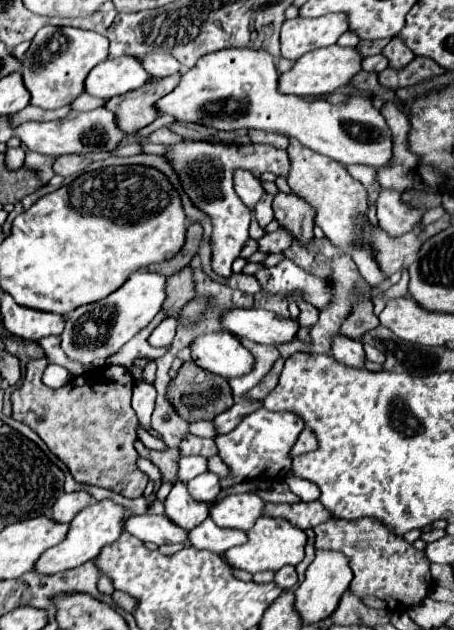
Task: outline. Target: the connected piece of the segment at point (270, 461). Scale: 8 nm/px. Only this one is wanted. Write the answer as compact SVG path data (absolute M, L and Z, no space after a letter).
M264 407L248 413L234 431L228 435L216 437L218 457L228 465L230 473L226 479L220 479L220 489L226 491L228 487L250 481L250 479L278 479L292 469L292 457L290 449L296 443L298 435L304 429L304 421L296 413L280 413L280 411L268 411Z

